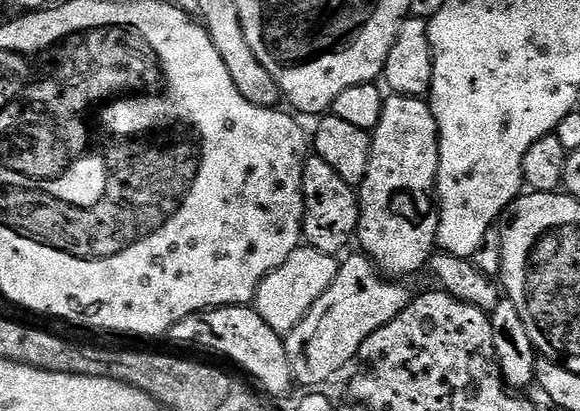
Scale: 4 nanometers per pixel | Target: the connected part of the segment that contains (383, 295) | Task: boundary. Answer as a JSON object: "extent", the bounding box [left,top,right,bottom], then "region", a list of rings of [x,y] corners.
{"extent":[284,254,415,389],"region":[[[346,254],[344,256],[346,259],[340,260],[335,273],[335,281],[331,281],[331,285],[327,285],[327,293],[319,296],[315,305],[311,305],[311,309],[307,309],[307,313],[295,325],[295,329],[284,332],[289,372],[300,386],[301,383],[305,386],[305,389],[320,388],[322,386],[320,383],[327,382],[344,363],[352,364],[356,360],[357,350],[361,348],[363,341],[375,329],[381,329],[383,325],[387,325],[392,319],[399,317],[399,313],[403,313],[403,309],[407,309],[407,305],[415,298],[414,292],[409,292],[409,287],[405,284],[408,282],[394,281],[392,278],[386,277],[368,255],[356,254]]]}

